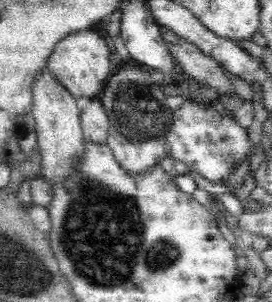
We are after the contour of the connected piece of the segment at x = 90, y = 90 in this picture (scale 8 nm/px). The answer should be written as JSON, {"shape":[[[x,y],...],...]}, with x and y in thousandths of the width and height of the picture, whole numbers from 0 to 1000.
{"shape":[[[349,86],[313,103],[239,113],[224,132],[210,132],[176,185],[173,215],[206,262],[301,338],[364,315],[386,258],[415,238],[412,209],[401,202],[408,162],[412,149],[390,113]]]}

